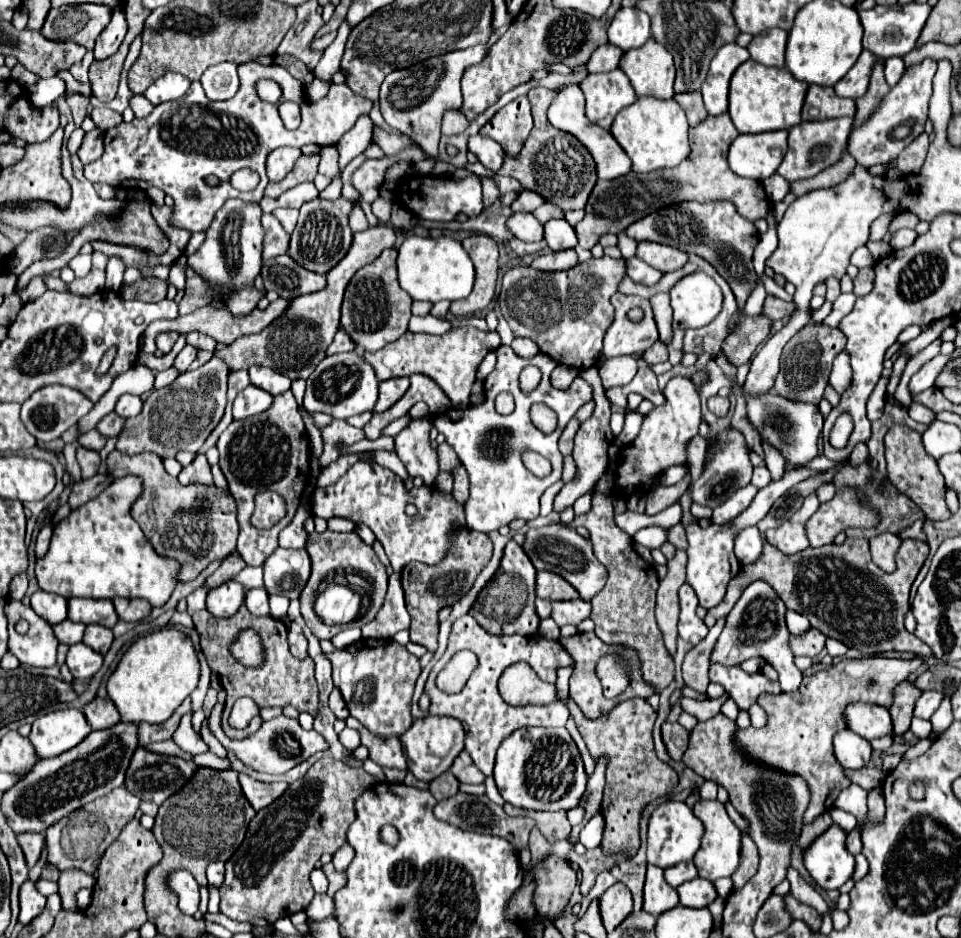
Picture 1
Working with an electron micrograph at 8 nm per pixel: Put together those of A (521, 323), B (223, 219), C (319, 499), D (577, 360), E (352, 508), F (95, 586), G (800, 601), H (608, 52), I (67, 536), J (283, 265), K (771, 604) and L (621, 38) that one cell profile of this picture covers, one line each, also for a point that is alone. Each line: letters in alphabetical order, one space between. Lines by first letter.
A D
B
C E
F I
G
H
J
K
L

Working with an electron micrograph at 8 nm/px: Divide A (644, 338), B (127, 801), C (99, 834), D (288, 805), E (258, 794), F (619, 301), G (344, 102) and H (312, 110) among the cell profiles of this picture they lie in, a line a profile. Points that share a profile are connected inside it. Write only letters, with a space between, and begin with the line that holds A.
A F
B C
D
E
G H

